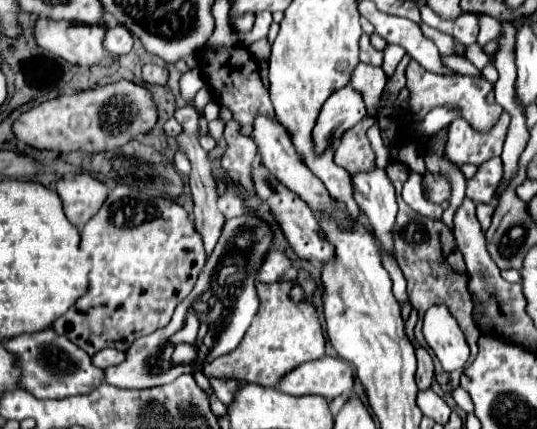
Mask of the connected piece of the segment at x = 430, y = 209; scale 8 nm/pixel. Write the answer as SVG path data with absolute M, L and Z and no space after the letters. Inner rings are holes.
M410 171L408 175L408 181L404 183L404 189L402 189L402 199L418 213L426 215L426 217L440 217L442 215L442 205L432 205L430 201L426 201L422 197L422 179L416 171Z

